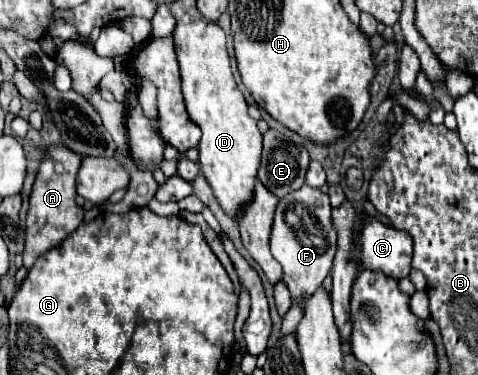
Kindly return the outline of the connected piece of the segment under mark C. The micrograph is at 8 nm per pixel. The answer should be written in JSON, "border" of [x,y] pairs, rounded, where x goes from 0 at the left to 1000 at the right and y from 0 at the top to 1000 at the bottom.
{"border":[[[762,576],[753,608],[757,715],[799,725],[824,747],[858,731],[862,699],[862,635],[854,619],[799,597],[782,576]]]}

